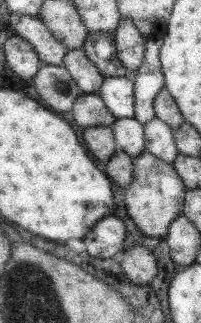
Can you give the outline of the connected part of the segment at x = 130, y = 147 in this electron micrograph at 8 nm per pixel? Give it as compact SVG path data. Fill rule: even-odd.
M116 119L110 127L114 128L119 148L129 156L137 157L146 150L145 128L138 120Z

